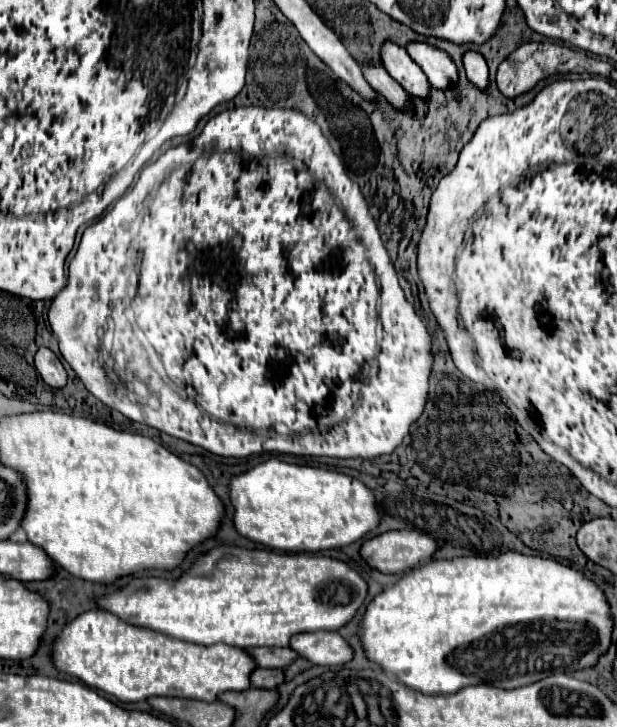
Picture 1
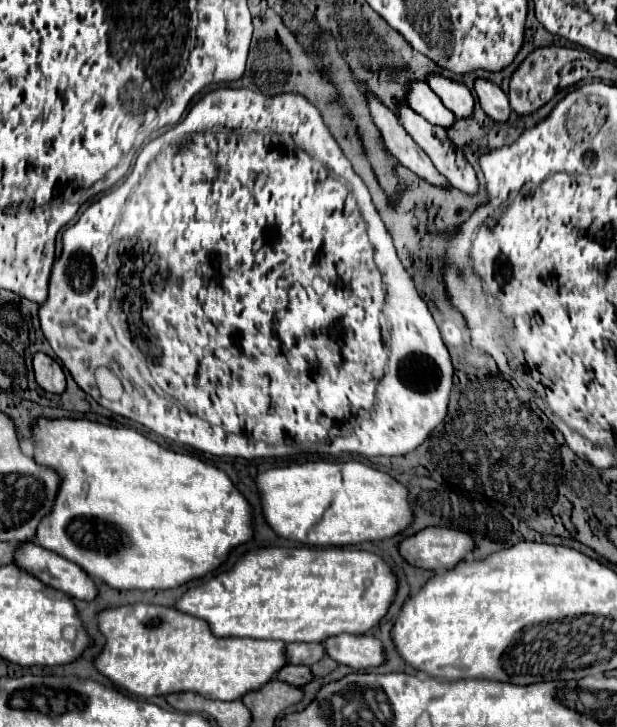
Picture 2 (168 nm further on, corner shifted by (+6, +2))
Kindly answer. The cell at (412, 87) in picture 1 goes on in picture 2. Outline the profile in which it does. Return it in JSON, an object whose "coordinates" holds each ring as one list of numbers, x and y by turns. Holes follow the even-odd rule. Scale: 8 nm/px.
{"coordinates":[[420,79,408,81,408,89,406,89,404,99,418,115,428,119,430,123,436,123,440,127,448,127,448,123,452,123,452,119,454,119,454,113,448,111,444,107,442,99]]}

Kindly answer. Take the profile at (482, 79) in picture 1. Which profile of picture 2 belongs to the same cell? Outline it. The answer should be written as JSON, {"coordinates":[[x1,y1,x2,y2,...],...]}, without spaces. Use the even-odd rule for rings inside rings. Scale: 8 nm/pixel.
{"coordinates":[[476,77,474,79,474,91,478,95,480,107,484,109,484,113,490,119,494,119,494,121,508,119,508,115,510,115,510,103,508,103,506,93,498,85,494,85,488,79]]}

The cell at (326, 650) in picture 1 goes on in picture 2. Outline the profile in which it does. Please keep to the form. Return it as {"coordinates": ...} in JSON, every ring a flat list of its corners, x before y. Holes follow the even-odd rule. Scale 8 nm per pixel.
{"coordinates":[[336,635,322,641,326,655,352,669,368,669,384,663,382,645,372,635]]}

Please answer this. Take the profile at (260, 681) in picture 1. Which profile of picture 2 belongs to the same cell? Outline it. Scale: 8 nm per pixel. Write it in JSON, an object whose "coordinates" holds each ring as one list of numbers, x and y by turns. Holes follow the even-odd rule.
{"coordinates":[[284,665,278,671,276,679,284,681,284,683,290,683,294,687,302,687,312,679,312,673,310,673,310,667,304,667,304,665]]}

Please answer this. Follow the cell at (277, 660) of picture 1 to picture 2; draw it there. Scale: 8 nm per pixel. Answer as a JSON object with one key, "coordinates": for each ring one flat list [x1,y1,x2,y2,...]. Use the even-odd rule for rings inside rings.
{"coordinates":[[288,643,286,663,288,665,312,665,324,657,324,647,320,643]]}

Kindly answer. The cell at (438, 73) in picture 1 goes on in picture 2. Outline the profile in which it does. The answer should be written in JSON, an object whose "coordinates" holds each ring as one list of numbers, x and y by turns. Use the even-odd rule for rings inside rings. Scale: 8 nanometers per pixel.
{"coordinates":[[428,73,426,83,454,115,470,115,472,113,474,97,462,81,454,81,450,77,444,77,442,73]]}

